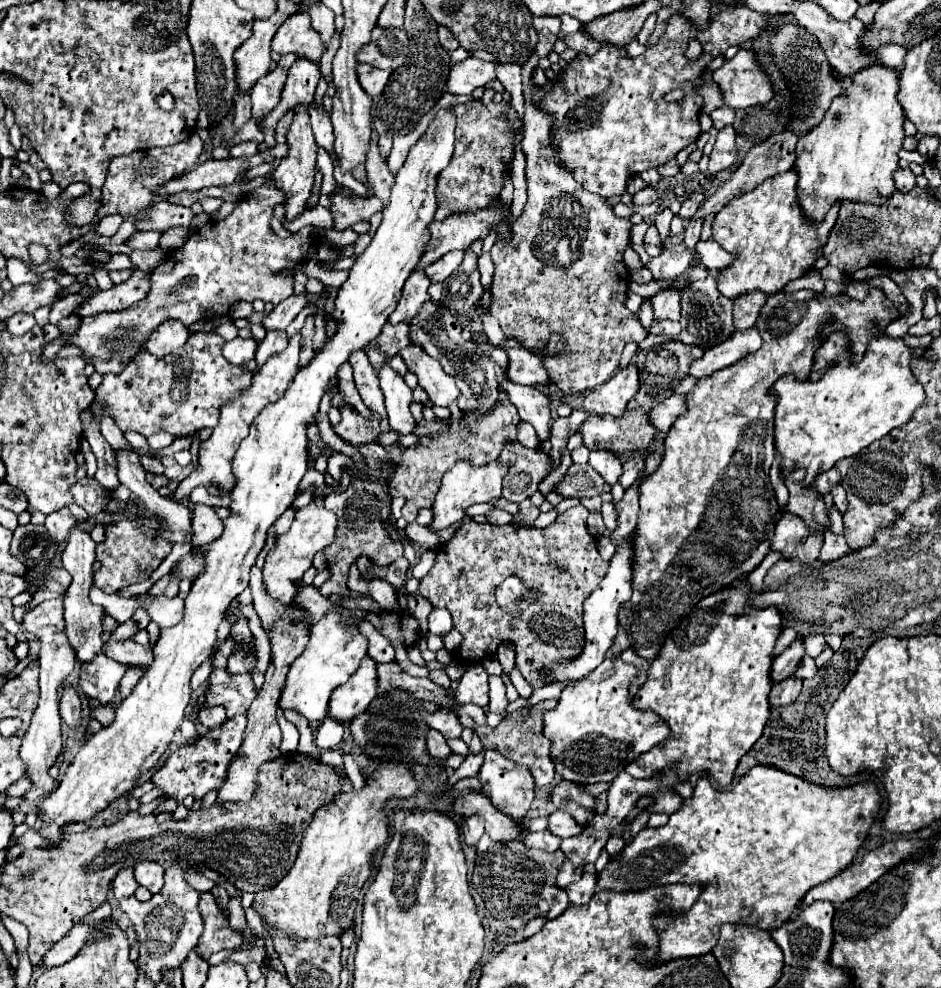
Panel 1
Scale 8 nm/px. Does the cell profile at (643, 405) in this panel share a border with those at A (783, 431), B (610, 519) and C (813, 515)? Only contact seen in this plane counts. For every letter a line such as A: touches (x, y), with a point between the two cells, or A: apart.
A: apart
B: apart
C: apart

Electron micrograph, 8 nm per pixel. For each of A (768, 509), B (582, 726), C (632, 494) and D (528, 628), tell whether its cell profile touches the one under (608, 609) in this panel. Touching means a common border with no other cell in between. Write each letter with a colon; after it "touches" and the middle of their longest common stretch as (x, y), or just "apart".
A: touches (632, 579)
B: touches (588, 673)
C: touches (625, 538)
D: touches (583, 629)

